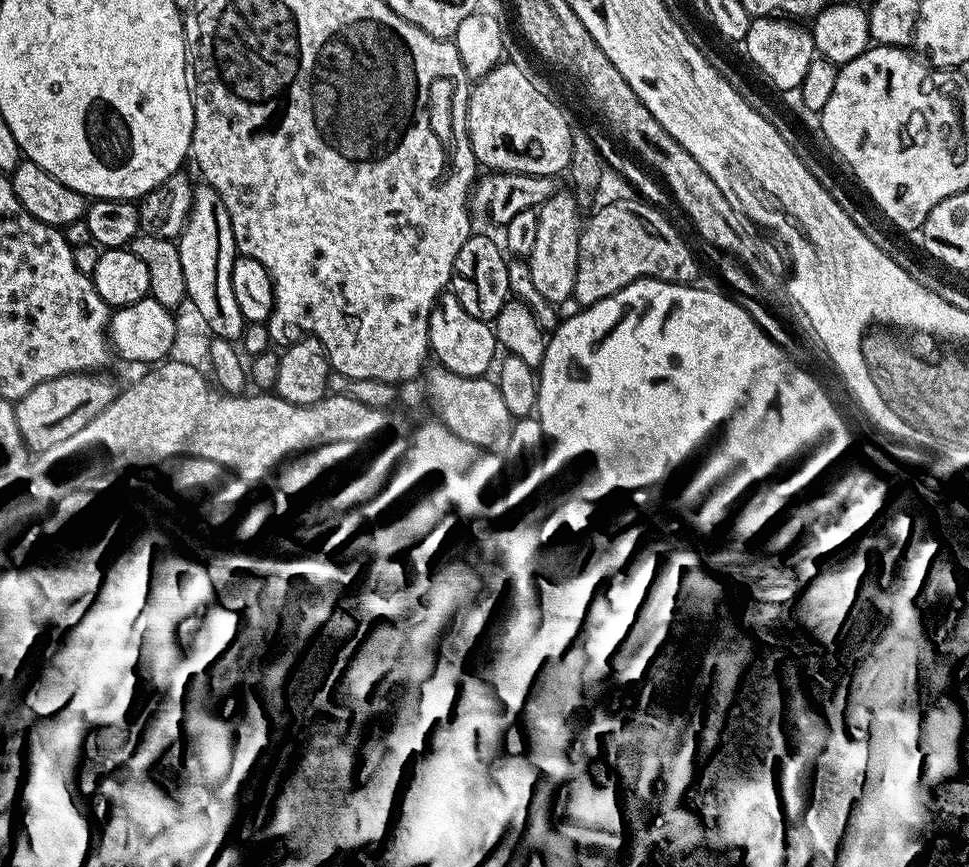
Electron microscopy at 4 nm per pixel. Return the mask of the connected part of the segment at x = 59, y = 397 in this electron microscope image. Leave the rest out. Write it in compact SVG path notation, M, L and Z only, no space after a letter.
M71 372L58 378L50 378L34 390L30 390L21 400L15 401L18 430L24 445L33 453L39 454L58 446L58 442L78 434L87 428L88 423L102 414L110 402L114 402L118 385L108 376L96 372Z

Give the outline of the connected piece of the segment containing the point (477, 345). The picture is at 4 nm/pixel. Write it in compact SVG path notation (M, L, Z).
M451 294L441 295L440 299L436 301L436 307L433 308L428 319L428 342L431 355L437 356L440 359L437 361L443 367L449 368L450 371L459 376L484 376L487 373L487 368L492 364L492 359L494 359L493 364L497 359L498 345L493 325L466 314L466 310L462 310L462 302L458 302L458 298Z

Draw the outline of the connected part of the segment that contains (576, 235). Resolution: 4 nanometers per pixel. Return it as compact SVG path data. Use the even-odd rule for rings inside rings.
M558 190L536 212L538 230L534 233L534 250L530 250L527 262L534 286L546 298L546 302L558 305L573 296L578 270L578 246L582 227L582 210L576 205L571 191Z

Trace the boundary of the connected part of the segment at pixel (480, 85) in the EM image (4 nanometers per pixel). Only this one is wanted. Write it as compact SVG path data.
M501 62L475 81L466 114L471 149L477 163L489 171L557 177L571 162L572 124L531 78L514 64Z

